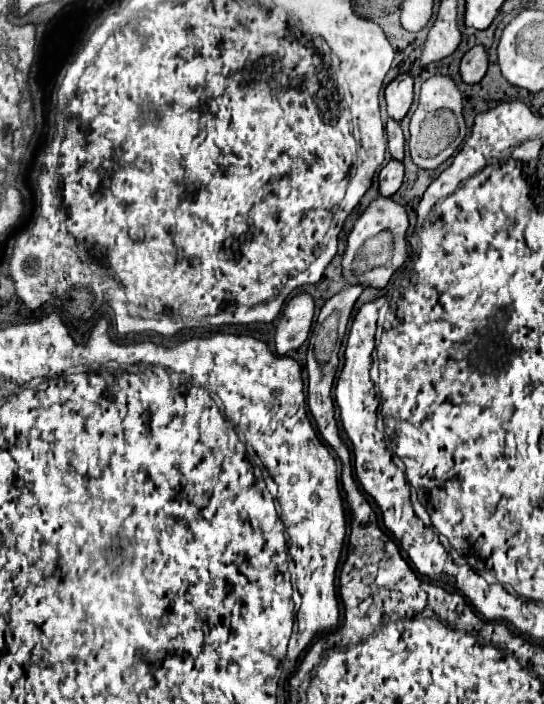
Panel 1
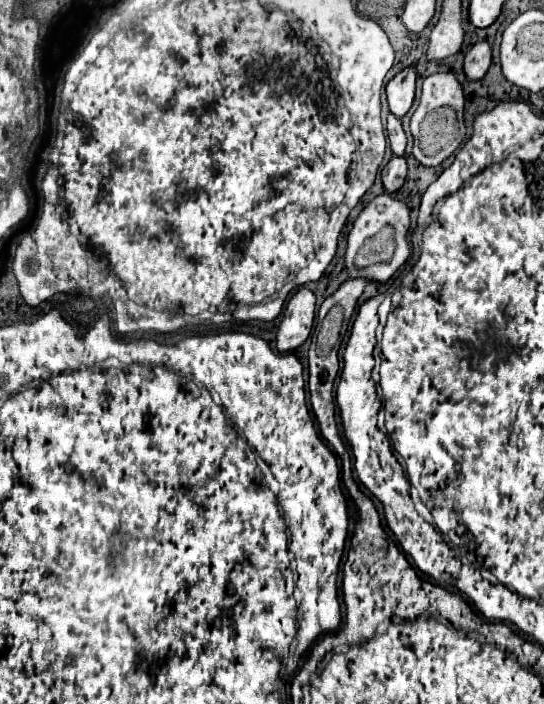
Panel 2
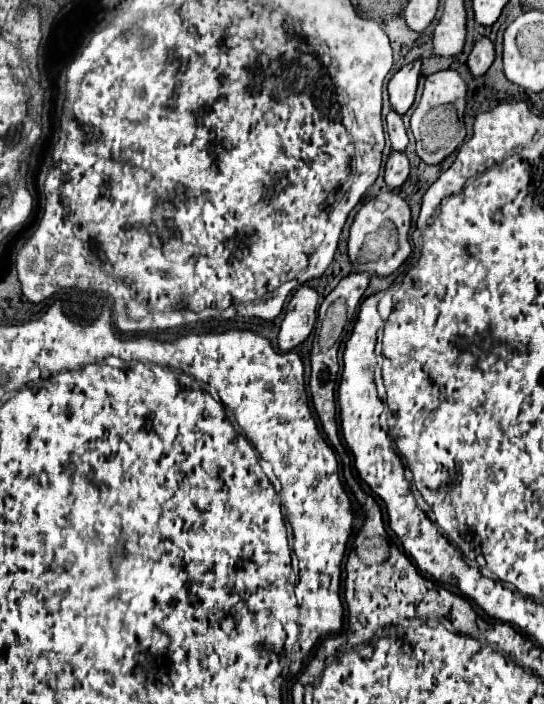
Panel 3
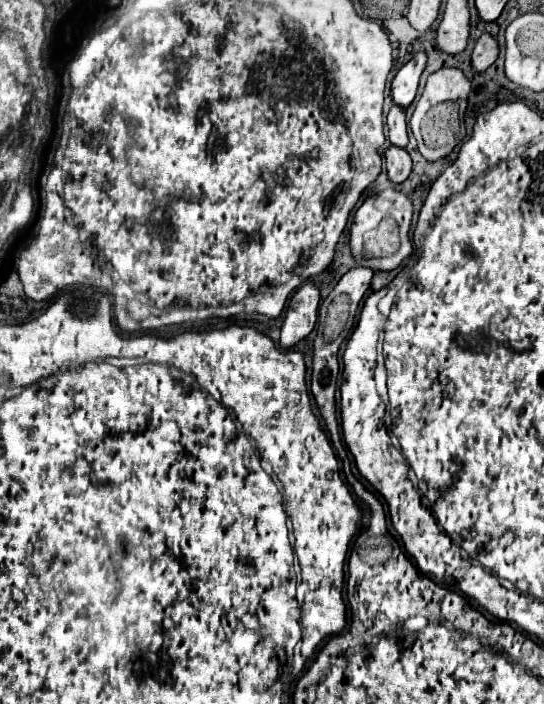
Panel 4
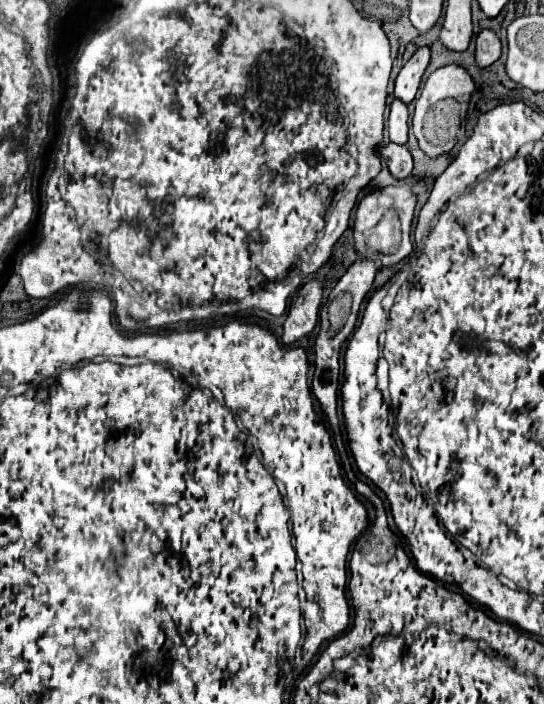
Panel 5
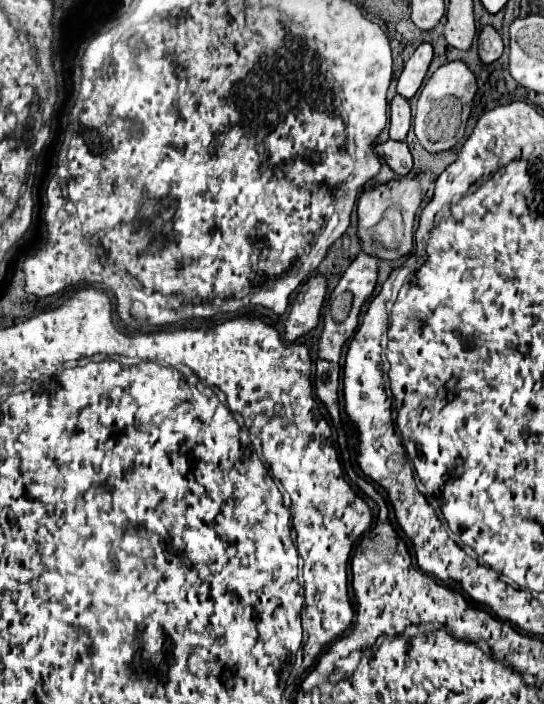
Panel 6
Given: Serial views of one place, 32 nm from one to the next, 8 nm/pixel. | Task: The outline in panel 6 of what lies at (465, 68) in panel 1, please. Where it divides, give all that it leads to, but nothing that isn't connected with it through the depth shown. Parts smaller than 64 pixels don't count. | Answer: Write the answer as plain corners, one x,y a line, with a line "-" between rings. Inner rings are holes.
484,26
478,36
478,56
482,64
492,64
502,56
502,38
492,26

